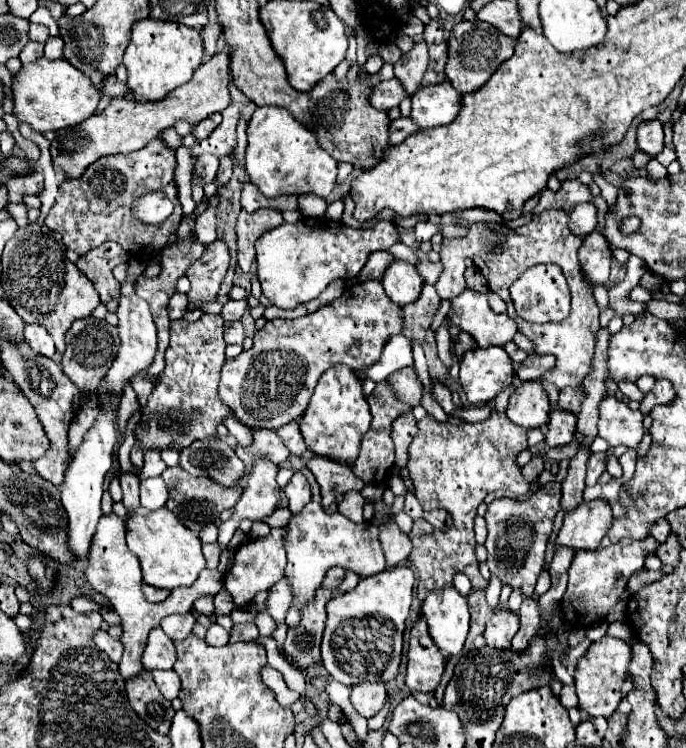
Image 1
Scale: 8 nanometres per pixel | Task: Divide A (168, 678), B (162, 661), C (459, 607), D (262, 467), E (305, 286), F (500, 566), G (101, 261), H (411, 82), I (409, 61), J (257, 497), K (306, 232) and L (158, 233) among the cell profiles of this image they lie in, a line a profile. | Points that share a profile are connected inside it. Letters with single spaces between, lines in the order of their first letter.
A
B
C
D J
E K
F
G
H I
L

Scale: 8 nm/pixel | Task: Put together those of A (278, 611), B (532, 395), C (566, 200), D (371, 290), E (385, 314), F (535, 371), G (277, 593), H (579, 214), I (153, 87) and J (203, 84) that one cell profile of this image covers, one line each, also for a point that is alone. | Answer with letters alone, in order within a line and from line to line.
A G
B
C
D E
F
H
I
J

